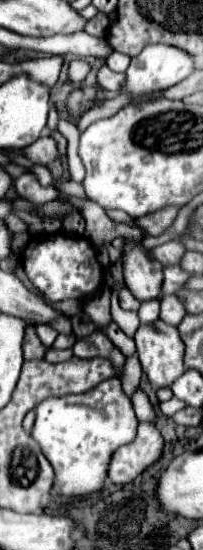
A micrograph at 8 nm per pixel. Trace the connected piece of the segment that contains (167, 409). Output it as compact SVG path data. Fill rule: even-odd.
M172 397L170 400L161 402L159 404L159 408L162 411L162 413L168 417L173 416L175 412L181 410L185 406L186 404L183 401L178 400L175 397Z

